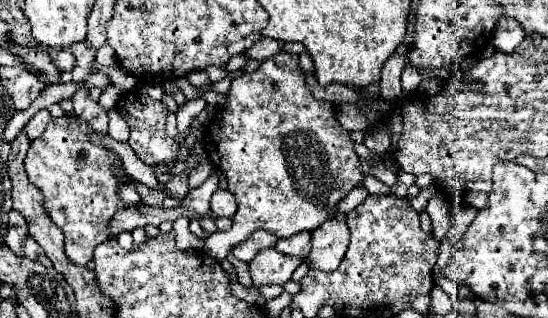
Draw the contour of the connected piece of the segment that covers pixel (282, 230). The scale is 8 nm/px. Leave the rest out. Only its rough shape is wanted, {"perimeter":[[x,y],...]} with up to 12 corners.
{"perimeter":[[297,54],[233,78],[209,156],[239,204],[205,240],[317,230],[365,178]]}

